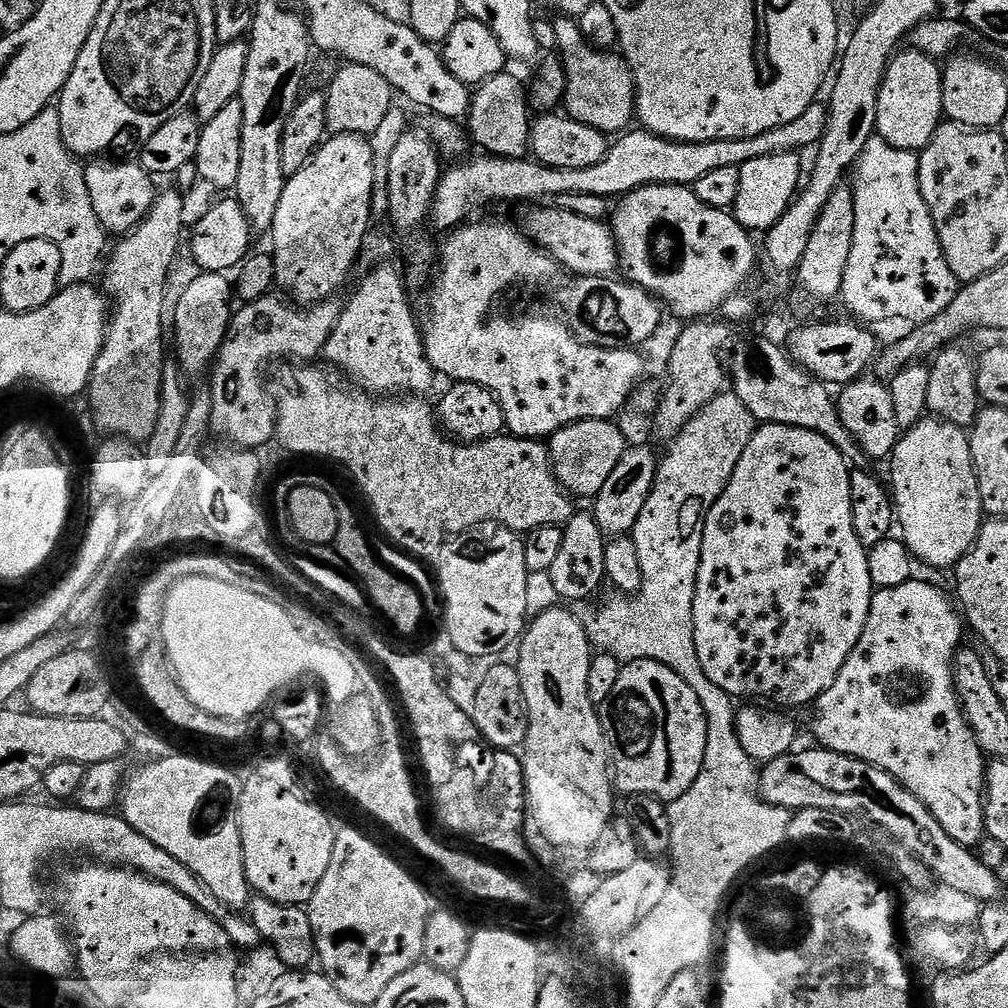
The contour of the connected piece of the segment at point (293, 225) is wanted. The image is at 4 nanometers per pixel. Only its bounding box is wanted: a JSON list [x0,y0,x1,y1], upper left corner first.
[270,135,376,305]

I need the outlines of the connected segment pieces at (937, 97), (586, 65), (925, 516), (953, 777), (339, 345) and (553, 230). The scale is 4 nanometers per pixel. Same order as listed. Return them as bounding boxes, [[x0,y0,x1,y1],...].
[[875,50,944,153],[554,19,636,133],[890,418,986,569],[811,578,986,846],[322,262,434,394],[526,206,620,277]]

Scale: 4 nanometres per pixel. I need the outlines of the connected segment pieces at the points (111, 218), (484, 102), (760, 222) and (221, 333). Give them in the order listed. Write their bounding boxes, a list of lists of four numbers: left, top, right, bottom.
[[85,158,158,238],[466,70,533,160],[734,152,802,234],[170,272,234,373]]

